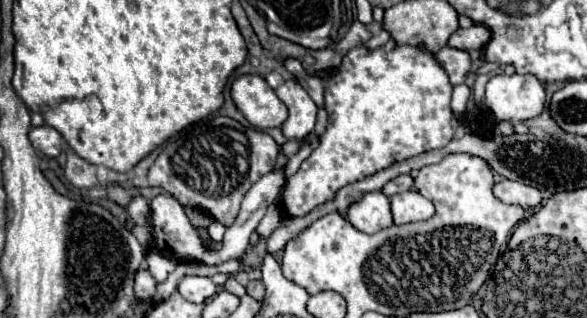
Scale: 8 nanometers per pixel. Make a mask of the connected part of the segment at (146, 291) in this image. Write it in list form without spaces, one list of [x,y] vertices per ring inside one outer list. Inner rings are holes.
[[[141,267],[137,271],[137,277],[135,277],[135,289],[137,289],[137,297],[141,297],[141,301],[153,297],[153,289],[155,289],[155,283],[153,283],[153,277],[149,273],[147,267]]]

